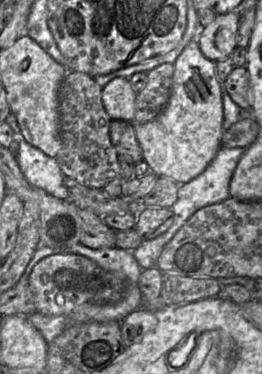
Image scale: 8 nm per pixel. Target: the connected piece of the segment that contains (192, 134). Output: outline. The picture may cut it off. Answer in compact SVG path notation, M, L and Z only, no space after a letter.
M198 22L194 38L174 62L171 92L163 111L152 121L131 122L150 171L179 184L189 182L206 169L221 148L224 132L222 82L216 76L215 62L202 54L198 43L204 27Z

